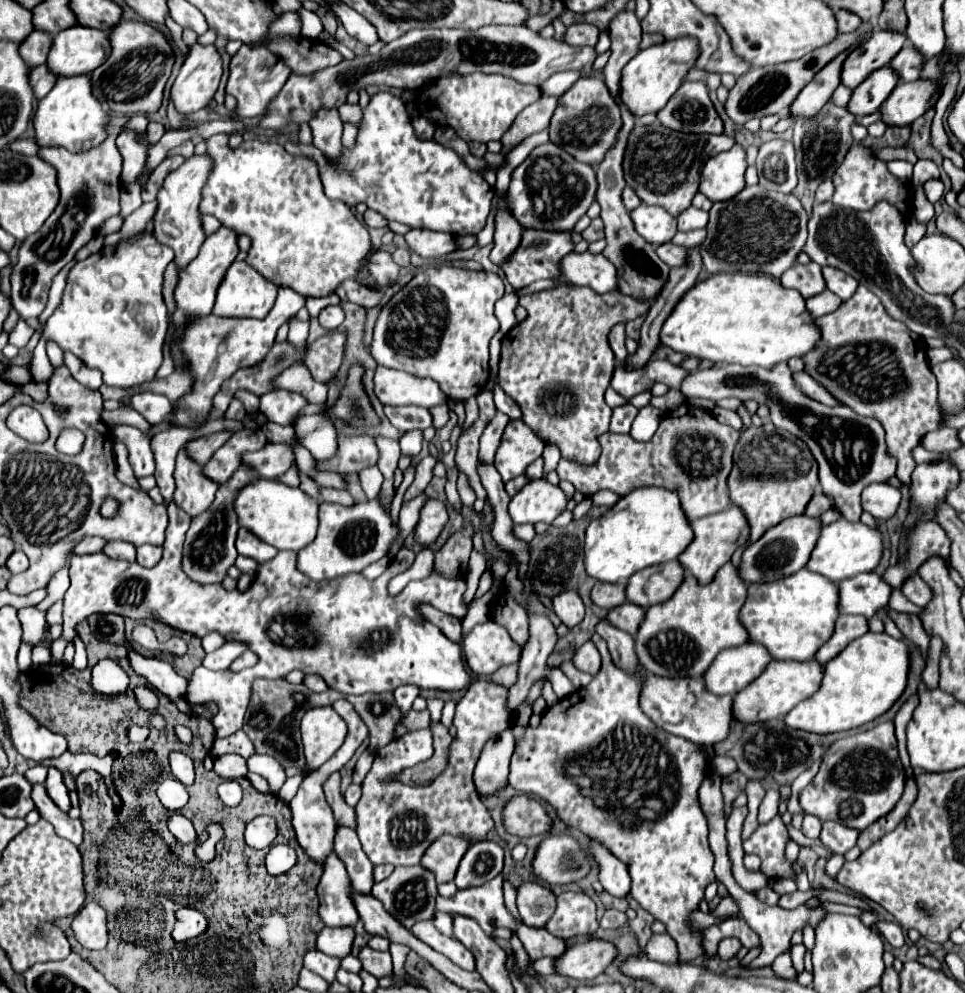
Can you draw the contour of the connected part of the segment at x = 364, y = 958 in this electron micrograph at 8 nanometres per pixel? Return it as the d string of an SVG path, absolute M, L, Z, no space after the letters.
M365 945L361 951L359 951L359 959L363 963L363 969L367 973L371 973L373 977L385 977L393 971L393 965L391 965L391 953L389 951L375 951L371 949L369 945Z

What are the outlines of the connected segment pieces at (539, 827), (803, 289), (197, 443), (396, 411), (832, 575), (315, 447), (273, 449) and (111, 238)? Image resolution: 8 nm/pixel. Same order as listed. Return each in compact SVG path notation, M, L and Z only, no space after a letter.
M517 793L503 807L503 825L507 833L527 839L551 831L553 819L537 797Z
M807 263L807 265L793 265L791 269L787 269L787 273L781 275L781 285L799 291L805 299L825 291L825 281L821 275L821 267L815 263Z
M221 431L221 433L209 435L209 437L201 437L201 439L189 441L189 443L185 445L187 455L189 455L195 463L205 465L205 463L211 459L211 455L213 455L229 437L231 437L229 431Z
M385 405L383 411L385 411L385 417L389 419L389 423L393 427L397 427L401 433L431 427L431 413L427 409L423 409L423 407L415 407L415 405L403 405L403 407Z
M839 519L821 529L819 543L811 555L811 561L807 563L807 569L839 583L843 579L855 577L859 573L873 571L879 565L881 555L883 555L883 539L881 539L881 533L877 527L869 527L861 521L851 523L851 521Z
M325 413L303 415L295 423L295 435L315 459L327 459L337 452L337 436L333 421Z
M267 443L263 449L253 453L243 453L241 463L251 467L263 479L279 479L293 463L293 449L287 445Z
M157 201L143 203L137 211L133 211L129 217L123 219L123 225L121 225L119 231L115 231L115 233L111 233L111 235L105 237L105 245L117 245L119 241L127 239L129 235L141 233L147 227L147 223L153 219L155 211L157 211Z

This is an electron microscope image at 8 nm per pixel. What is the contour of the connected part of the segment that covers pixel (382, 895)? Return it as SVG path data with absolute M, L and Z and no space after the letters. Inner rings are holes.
M421 865L415 867L395 867L391 877L373 885L371 895L383 903L387 913L391 913L403 927L411 929L417 921L433 919L435 913L435 897L437 897L437 883L431 871L423 869Z

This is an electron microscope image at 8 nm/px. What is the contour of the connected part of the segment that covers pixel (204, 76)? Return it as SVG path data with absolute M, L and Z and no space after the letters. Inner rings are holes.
M193 43L171 87L171 99L177 111L189 115L207 107L219 87L221 75L223 61L215 45Z

